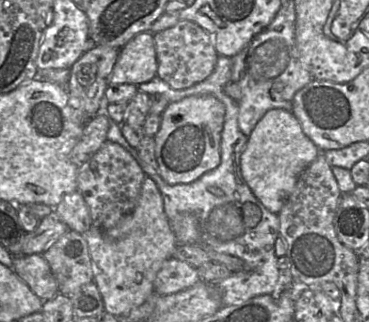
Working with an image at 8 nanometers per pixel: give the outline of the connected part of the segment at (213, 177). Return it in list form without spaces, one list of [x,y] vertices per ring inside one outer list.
[[[218,55],[214,71],[210,74],[210,76],[202,82],[199,82],[189,88],[183,90],[173,89],[165,81],[158,77],[158,75],[156,75],[149,82],[142,83],[137,86],[139,91],[145,92],[148,95],[161,94],[165,96],[169,103],[180,101],[189,96],[211,95],[216,97],[225,106],[224,126],[221,134],[221,162],[218,167],[208,171],[197,180],[188,184],[170,185],[163,180],[159,173],[148,176],[153,179],[162,194],[164,211],[169,220],[174,219],[177,215],[182,213],[194,214],[199,222],[203,243],[210,246],[217,252],[229,254],[242,259],[248,266],[247,272],[232,273],[232,275],[228,278],[225,278],[219,282],[212,282],[217,283],[221,292],[222,306],[233,306],[257,296],[270,295],[274,291],[280,289],[280,270],[277,267],[277,256],[275,254],[275,241],[280,234],[280,219],[276,213],[272,213],[266,209],[266,207],[255,197],[241,174],[240,158],[246,147],[248,138],[242,133],[238,126],[238,103],[224,92],[225,85],[231,82],[231,68],[231,58]]]

